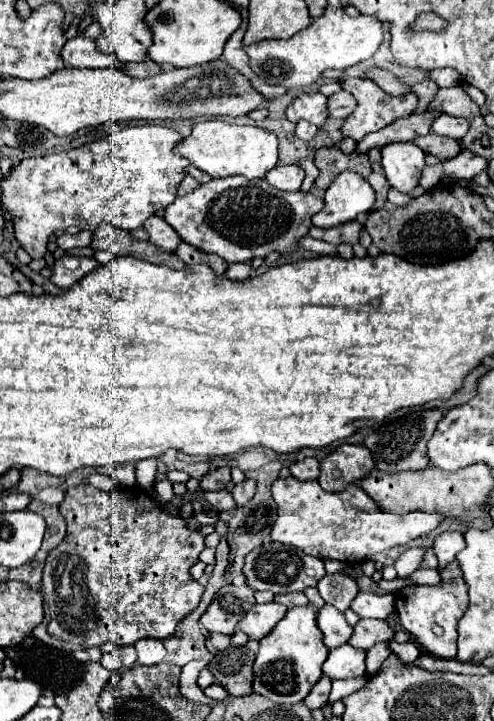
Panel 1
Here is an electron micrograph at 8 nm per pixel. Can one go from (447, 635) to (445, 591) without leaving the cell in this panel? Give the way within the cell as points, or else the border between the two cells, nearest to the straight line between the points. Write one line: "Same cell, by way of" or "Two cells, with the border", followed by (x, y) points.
Same cell, by way of (449, 612)

